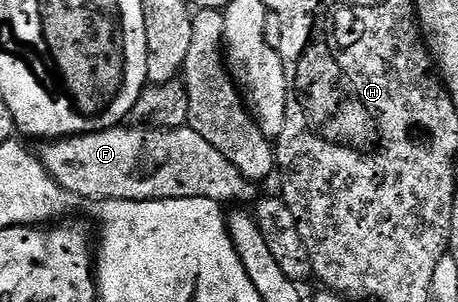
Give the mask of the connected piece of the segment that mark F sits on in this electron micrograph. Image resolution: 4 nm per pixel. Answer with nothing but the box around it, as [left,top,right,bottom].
[38,124,258,204]

